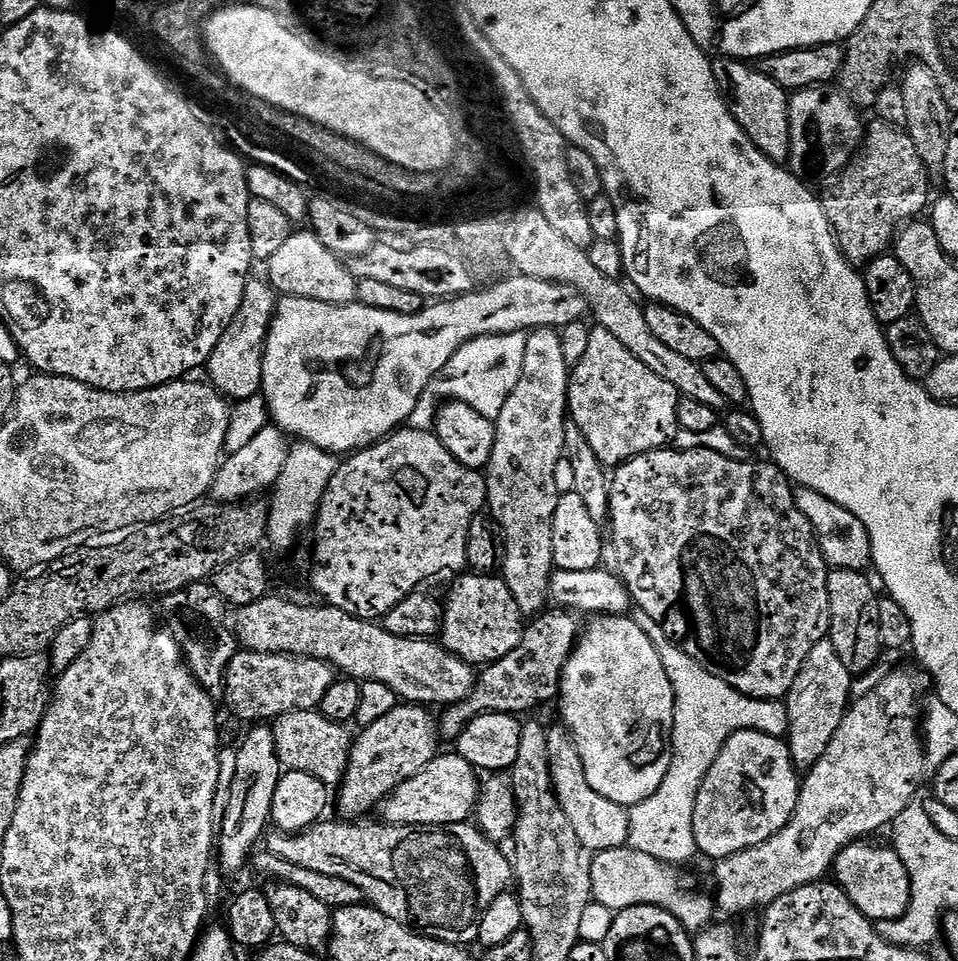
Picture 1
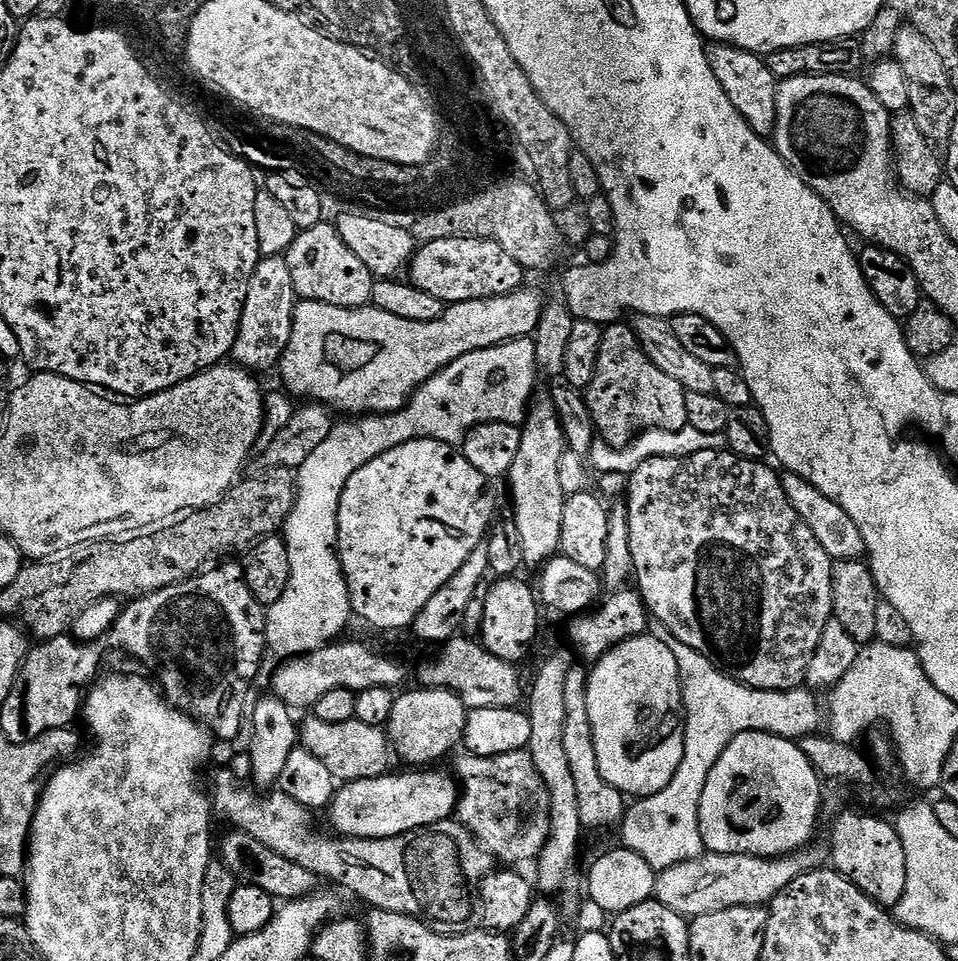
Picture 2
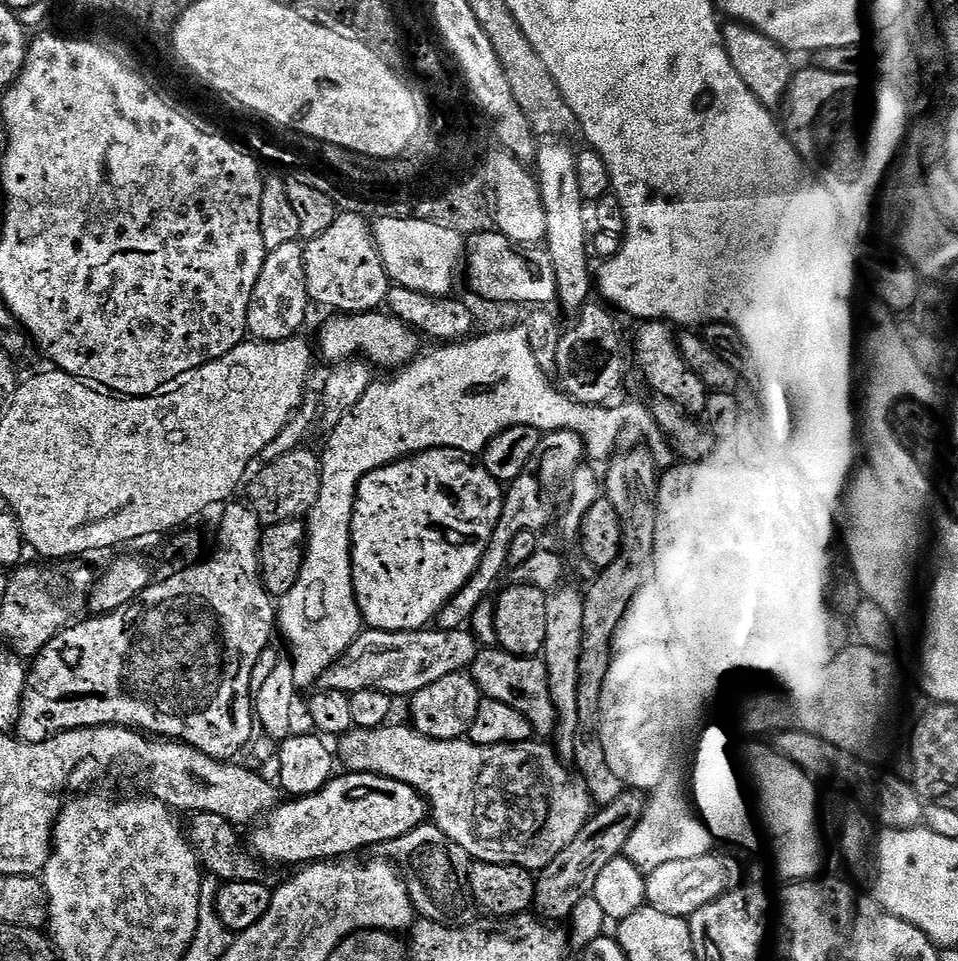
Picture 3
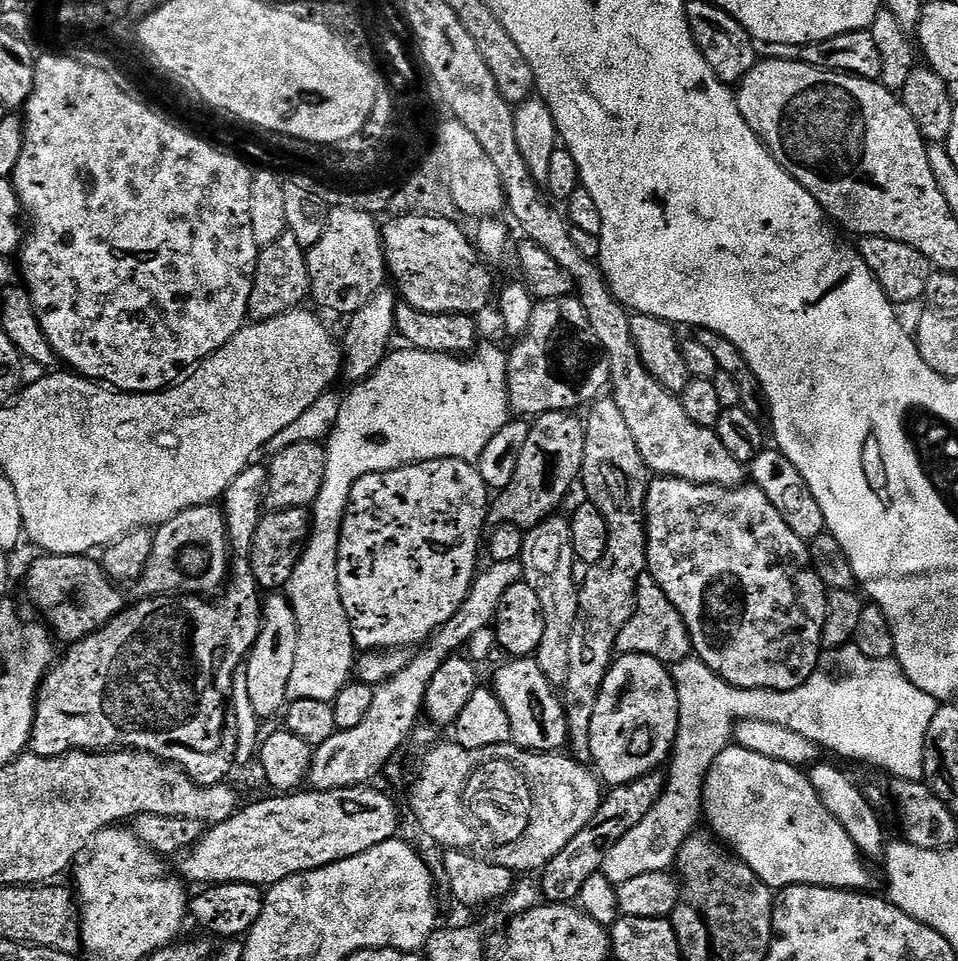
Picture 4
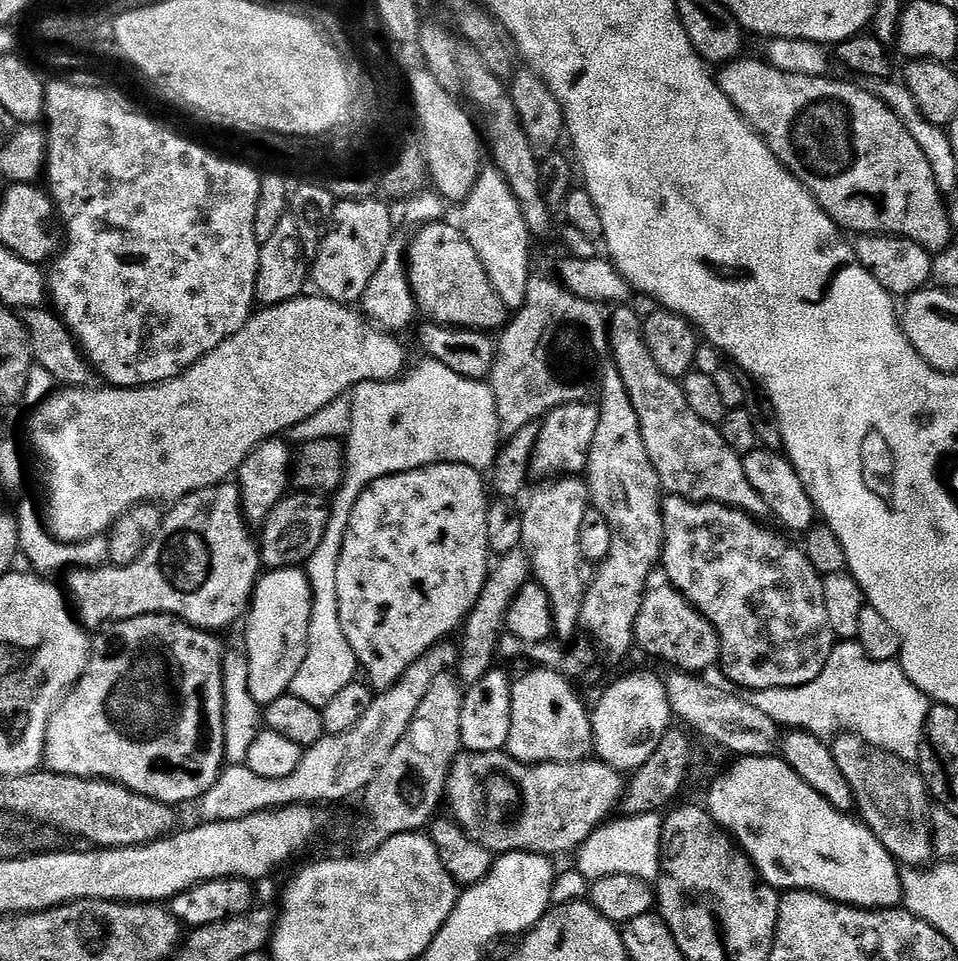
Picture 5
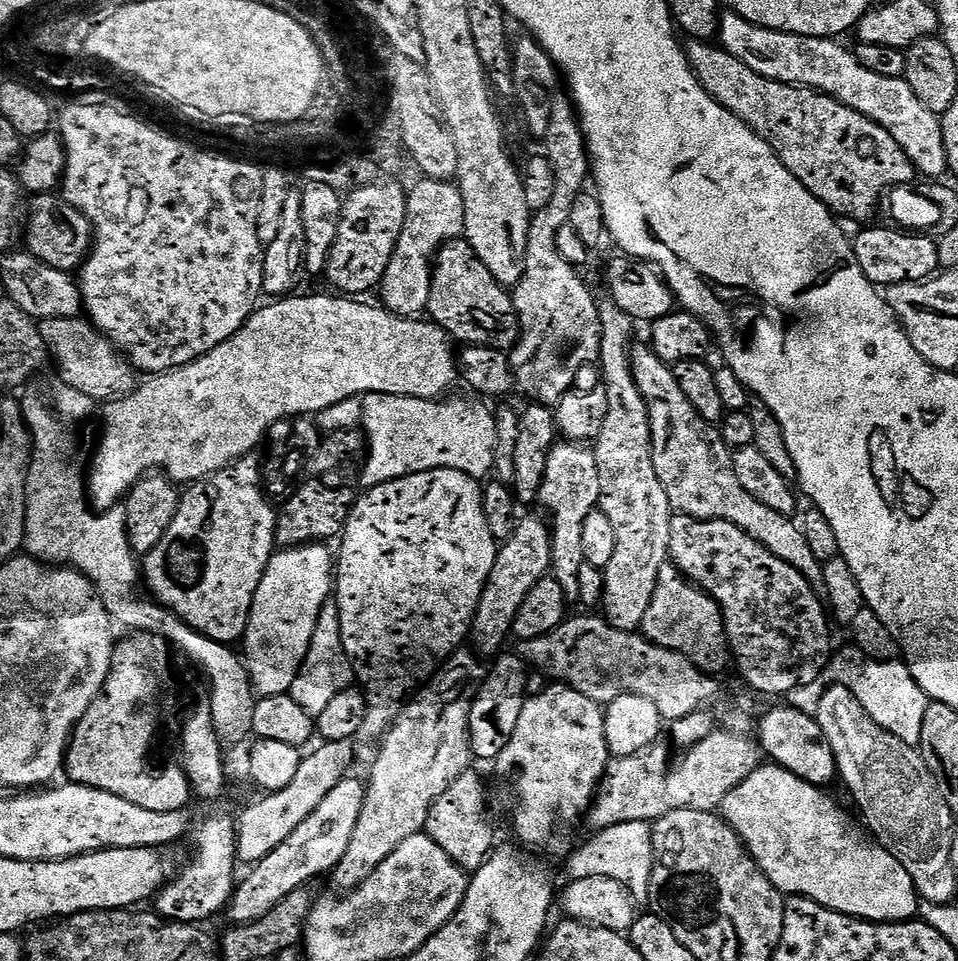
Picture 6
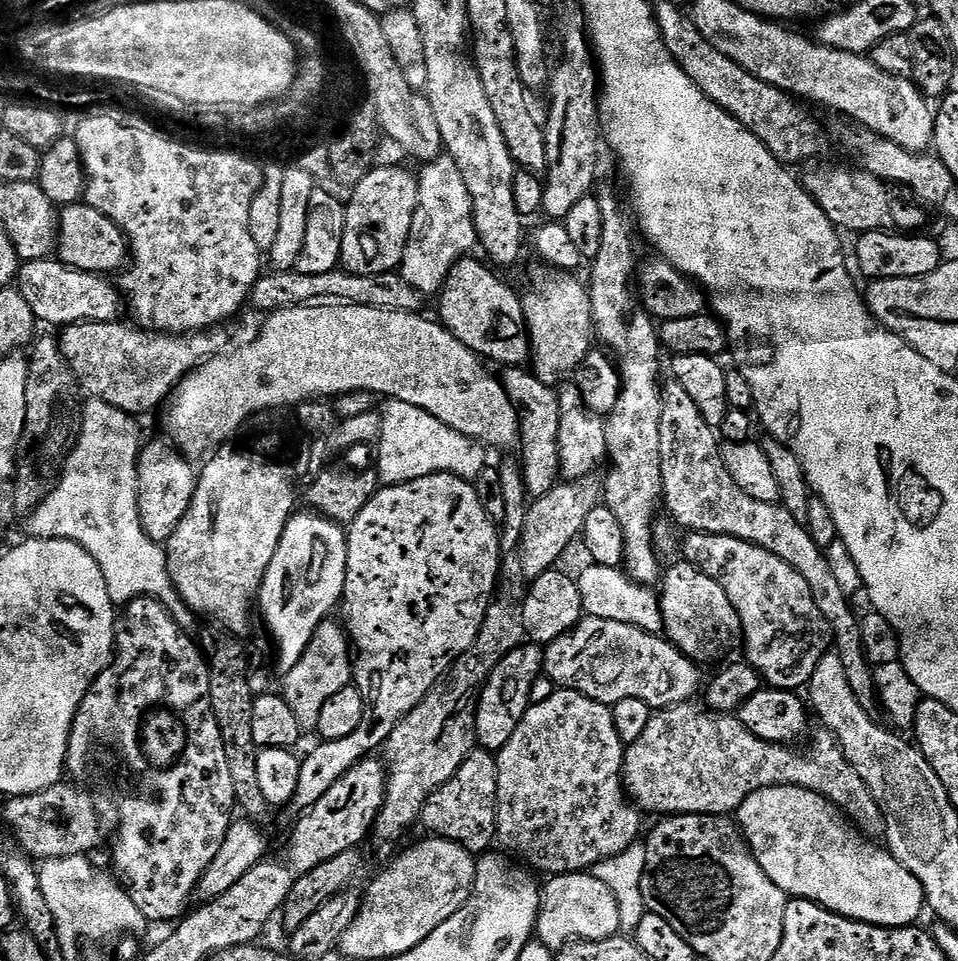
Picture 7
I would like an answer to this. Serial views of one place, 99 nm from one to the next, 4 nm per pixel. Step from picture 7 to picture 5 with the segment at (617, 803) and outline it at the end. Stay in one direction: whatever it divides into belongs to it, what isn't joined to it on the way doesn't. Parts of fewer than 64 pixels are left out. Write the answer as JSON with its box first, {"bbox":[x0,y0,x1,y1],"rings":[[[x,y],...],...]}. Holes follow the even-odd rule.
{"bbox":[506,667,593,764],"rings":[[[535,667],[521,680],[512,685],[512,713],[510,714],[510,738],[506,749],[508,755],[523,764],[574,764],[593,755],[592,718],[589,705],[580,701],[572,689],[573,681],[562,672],[549,668]]]}

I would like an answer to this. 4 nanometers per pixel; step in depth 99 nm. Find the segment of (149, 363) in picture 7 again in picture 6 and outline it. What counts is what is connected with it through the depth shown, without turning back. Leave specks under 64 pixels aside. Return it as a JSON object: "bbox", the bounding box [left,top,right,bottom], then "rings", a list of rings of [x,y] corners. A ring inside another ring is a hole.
{"bbox":[39,316,138,402],"rings":[[[71,316],[70,318],[50,318],[39,321],[42,342],[48,348],[48,355],[51,363],[56,363],[56,368],[60,371],[59,379],[67,383],[74,390],[95,402],[111,402],[121,400],[138,387],[138,373],[131,364],[128,363],[123,352],[101,334],[87,319]]]}

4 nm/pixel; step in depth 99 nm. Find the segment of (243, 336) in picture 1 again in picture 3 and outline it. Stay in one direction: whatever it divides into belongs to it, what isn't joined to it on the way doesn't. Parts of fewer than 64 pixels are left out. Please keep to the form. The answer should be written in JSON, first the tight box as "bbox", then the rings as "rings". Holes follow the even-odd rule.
{"bbox":[247,240,310,342],"rings":[[[291,240],[286,242],[286,246],[271,249],[264,257],[264,265],[248,303],[247,335],[256,342],[291,340],[303,326],[308,308],[310,301],[304,285],[304,244]]]}

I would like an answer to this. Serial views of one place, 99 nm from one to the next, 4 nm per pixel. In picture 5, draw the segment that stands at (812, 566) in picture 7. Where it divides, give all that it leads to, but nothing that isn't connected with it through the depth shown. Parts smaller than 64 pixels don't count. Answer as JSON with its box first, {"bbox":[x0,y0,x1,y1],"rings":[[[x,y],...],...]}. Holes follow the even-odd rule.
{"bbox":[606,306,770,522],"rings":[[[616,306],[611,312],[606,320],[611,363],[618,370],[618,374],[622,374],[622,382],[626,382],[626,394],[630,394],[630,402],[634,402],[634,411],[638,414],[638,422],[642,426],[642,442],[646,442],[646,454],[650,454],[650,462],[658,474],[661,489],[667,495],[681,496],[693,500],[695,504],[725,504],[747,516],[754,516],[761,522],[767,521],[770,516],[769,508],[746,478],[742,457],[730,450],[730,446],[726,446],[726,438],[722,438],[717,425],[702,422],[702,418],[698,418],[698,414],[690,410],[683,387],[675,379],[664,374],[654,362],[646,344],[645,317],[636,313],[632,306]]]}

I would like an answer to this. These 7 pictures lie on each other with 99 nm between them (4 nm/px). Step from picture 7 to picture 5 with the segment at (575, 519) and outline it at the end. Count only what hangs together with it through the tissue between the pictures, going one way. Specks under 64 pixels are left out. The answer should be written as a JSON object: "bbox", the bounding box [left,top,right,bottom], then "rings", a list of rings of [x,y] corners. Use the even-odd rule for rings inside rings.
{"bbox":[458,550,532,685],"rings":[[[517,550],[499,557],[491,565],[488,580],[482,586],[482,594],[472,608],[472,613],[469,614],[462,625],[464,637],[458,640],[458,675],[465,685],[477,684],[487,672],[492,671],[497,663],[496,643],[499,642],[502,633],[505,631],[508,623],[508,611],[514,602],[514,598],[518,598],[522,586],[526,586],[530,582],[531,576],[532,564],[528,561],[527,552],[523,550]]]}

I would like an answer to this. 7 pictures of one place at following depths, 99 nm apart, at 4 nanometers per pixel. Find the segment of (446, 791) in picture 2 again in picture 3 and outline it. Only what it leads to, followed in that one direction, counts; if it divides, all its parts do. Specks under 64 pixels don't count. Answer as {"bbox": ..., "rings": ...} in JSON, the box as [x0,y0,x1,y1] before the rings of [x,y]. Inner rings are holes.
{"bbox":[246,772,426,866],"rings":[[[348,772],[343,775],[337,775],[329,780],[325,788],[314,794],[277,803],[276,807],[267,813],[266,818],[261,819],[251,829],[253,832],[249,834],[248,840],[246,839],[251,855],[264,866],[268,864],[307,866],[317,862],[332,862],[337,858],[348,858],[351,852],[360,852],[371,844],[387,845],[388,841],[397,840],[425,823],[426,802],[413,788],[365,772]]]}

